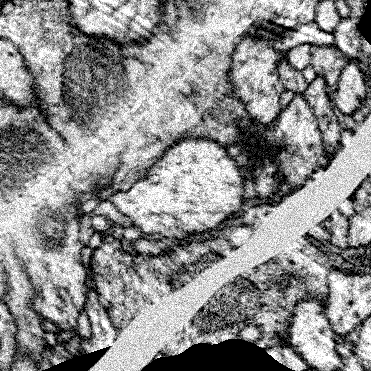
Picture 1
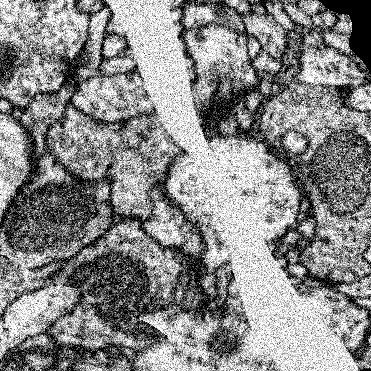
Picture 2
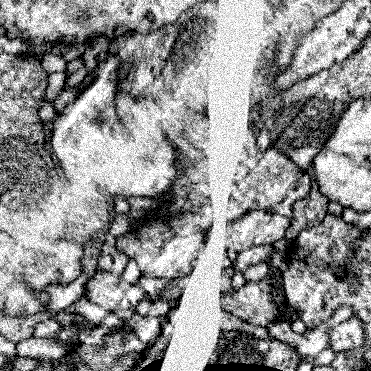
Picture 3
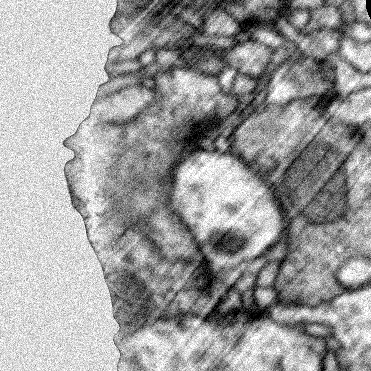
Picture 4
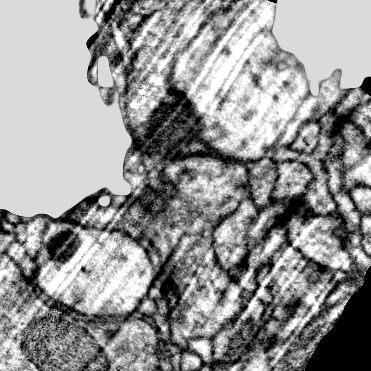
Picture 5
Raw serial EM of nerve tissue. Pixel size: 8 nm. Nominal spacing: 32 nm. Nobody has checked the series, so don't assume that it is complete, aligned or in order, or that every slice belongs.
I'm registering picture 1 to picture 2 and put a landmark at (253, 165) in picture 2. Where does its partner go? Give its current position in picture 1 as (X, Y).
(212, 202)

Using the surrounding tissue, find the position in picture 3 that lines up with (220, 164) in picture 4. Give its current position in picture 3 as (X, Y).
(117, 182)

